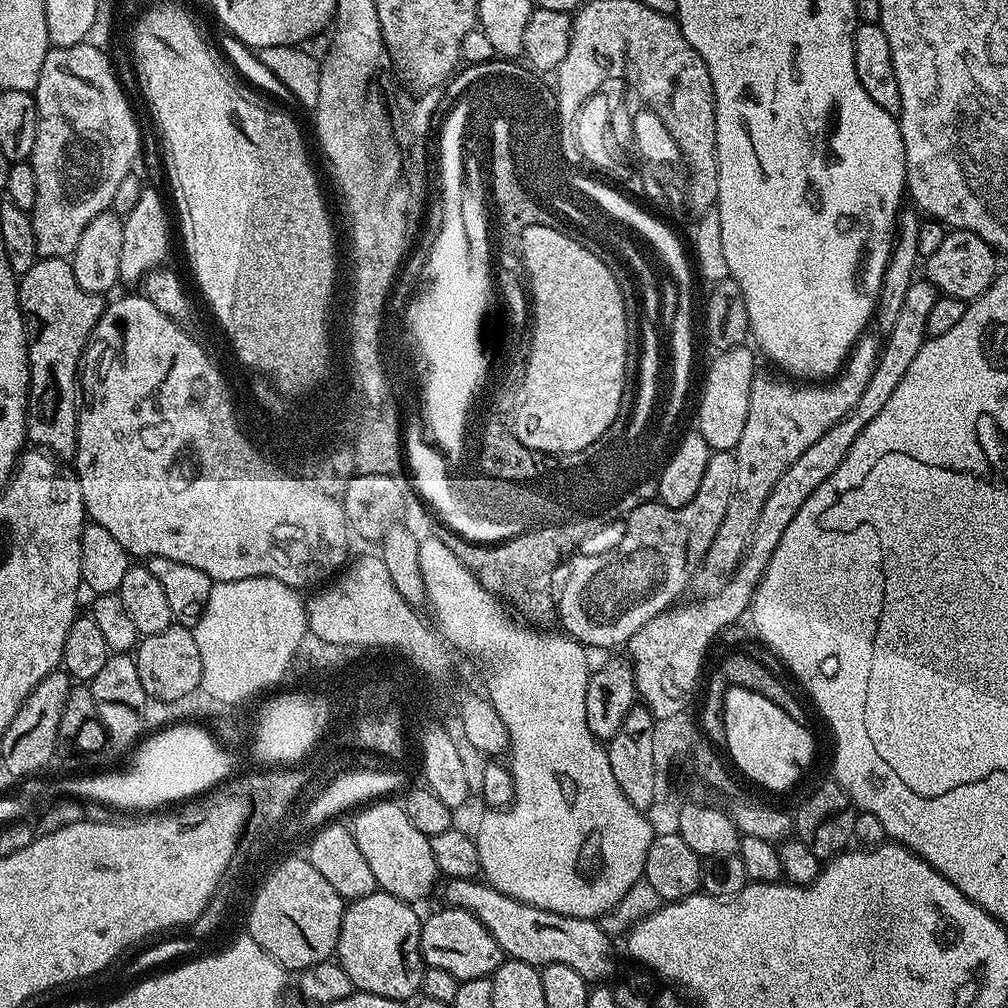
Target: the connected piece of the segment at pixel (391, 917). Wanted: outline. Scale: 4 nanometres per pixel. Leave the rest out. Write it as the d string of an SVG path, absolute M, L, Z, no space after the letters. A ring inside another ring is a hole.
M383 890L366 894L366 898L353 900L345 907L342 930L338 934L334 956L340 968L346 970L346 974L350 974L353 989L405 1002L411 1001L419 993L422 974L426 967L420 953L422 916L412 908L415 907L409 901L399 900L396 896L391 896L389 892Z

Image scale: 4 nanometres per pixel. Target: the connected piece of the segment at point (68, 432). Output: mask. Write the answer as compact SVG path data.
M41 258L26 270L24 276L19 277L18 291L20 293L20 313L24 316L24 330L28 333L28 427L26 429L26 440L29 445L43 450L56 457L61 462L68 462L76 455L76 422L78 419L78 377L80 375L80 365L84 359L84 349L88 346L88 340L92 336L94 326L100 320L100 315L104 313L106 300L103 295L95 292L82 290L78 286L78 278L74 278L74 270L71 263L65 258Z

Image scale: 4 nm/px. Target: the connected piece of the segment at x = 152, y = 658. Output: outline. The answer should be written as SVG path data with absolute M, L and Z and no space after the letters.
M173 622L158 634L143 637L134 649L134 659L138 678L142 678L142 688L153 701L184 700L200 688L202 654L198 654L196 634L191 627Z

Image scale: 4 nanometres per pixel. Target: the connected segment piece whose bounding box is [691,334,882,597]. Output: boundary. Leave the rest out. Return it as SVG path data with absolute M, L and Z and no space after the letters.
M879 335L876 336L861 336L853 346L847 364L837 376L827 382L793 382L775 371L757 371L750 386L750 410L746 414L746 427L743 428L742 438L738 438L734 449L738 462L738 482L734 482L734 494L730 498L730 506L726 506L722 526L718 526L718 534L714 534L710 550L706 550L706 558L692 577L691 587L697 588L701 597L710 596L721 588L740 565L740 559L744 557L752 541L754 526L758 526L758 514L762 514L762 506L766 506L766 498L770 498L770 490L774 490L774 482L778 482L778 478L782 478L782 474L786 474L786 470L794 462L798 462L798 457L813 442L818 442L822 434L826 434L826 430L830 430L839 420L849 416L854 406L858 406L858 398L866 394L866 382L870 382L870 374L874 374L880 357L882 340Z

